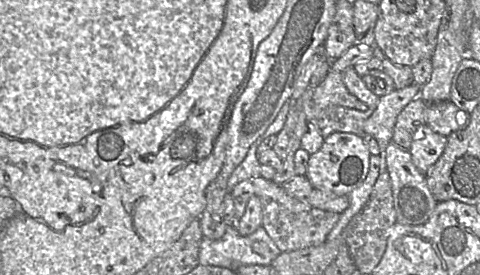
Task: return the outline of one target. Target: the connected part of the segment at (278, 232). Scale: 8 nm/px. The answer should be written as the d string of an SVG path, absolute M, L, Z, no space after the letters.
M249 178L236 184L229 192L235 208L236 220L245 212L248 200L257 196L262 205L262 225L281 252L294 251L325 242L340 215L310 206L286 193L282 185L264 178Z

